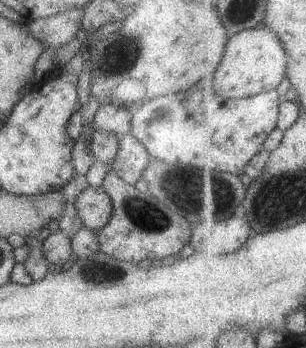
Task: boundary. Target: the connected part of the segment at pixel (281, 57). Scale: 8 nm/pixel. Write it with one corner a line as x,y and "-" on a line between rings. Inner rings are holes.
266,25
240,31
229,41
229,45
226,45
226,51
213,81
204,80
199,84
199,89
213,89
225,99
241,99
273,91
286,77
289,55
281,37
275,31
267,29

